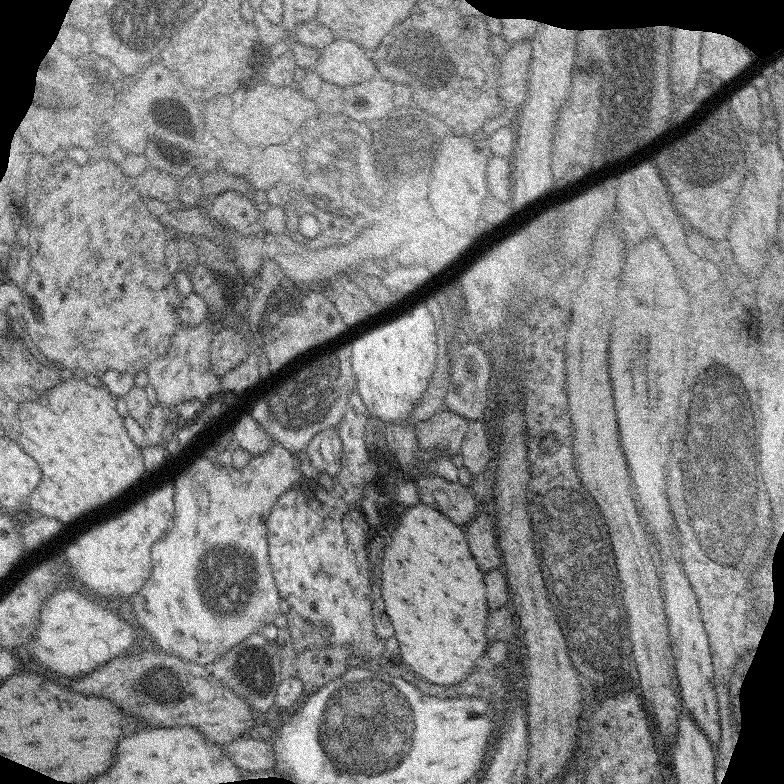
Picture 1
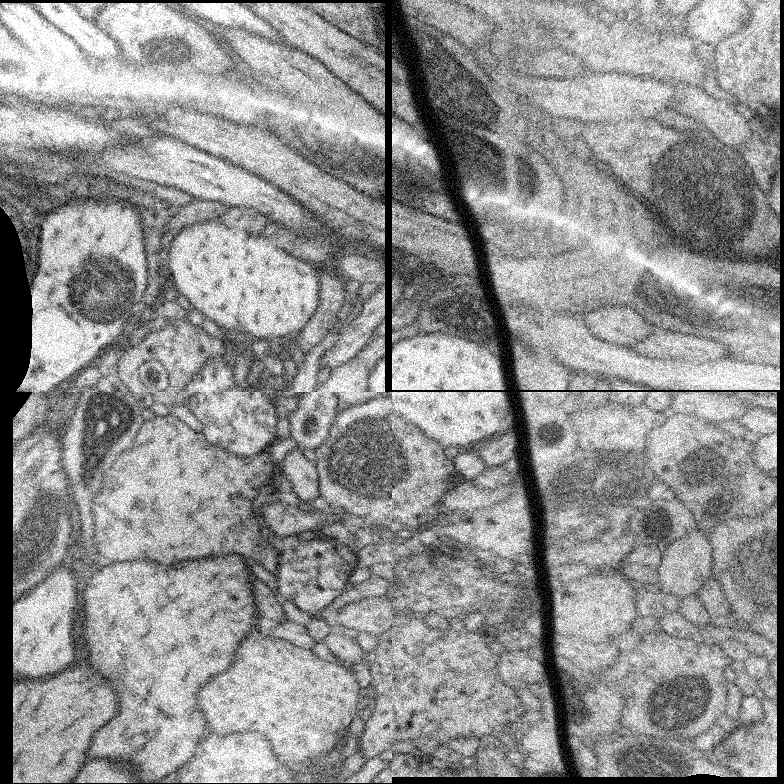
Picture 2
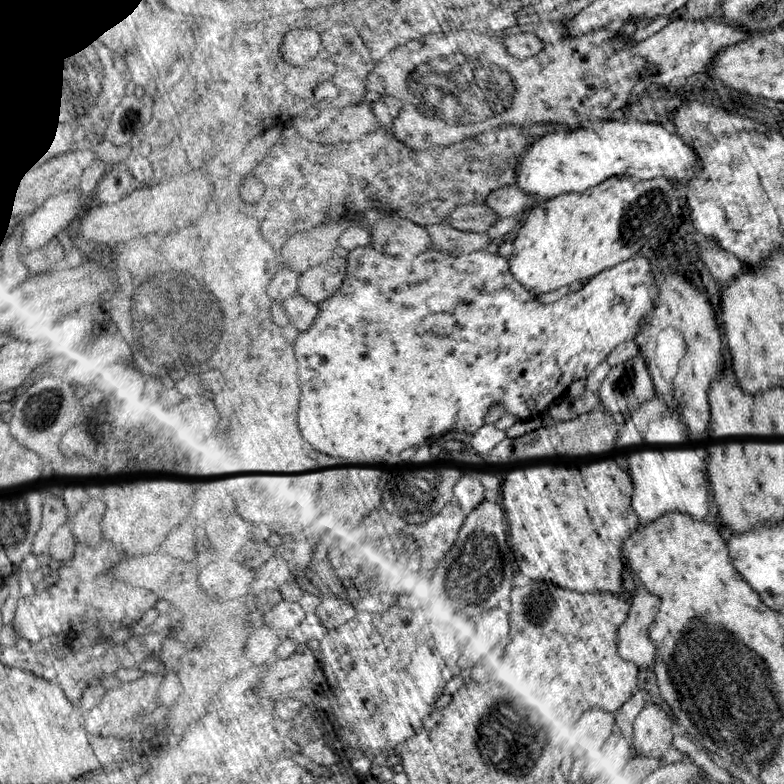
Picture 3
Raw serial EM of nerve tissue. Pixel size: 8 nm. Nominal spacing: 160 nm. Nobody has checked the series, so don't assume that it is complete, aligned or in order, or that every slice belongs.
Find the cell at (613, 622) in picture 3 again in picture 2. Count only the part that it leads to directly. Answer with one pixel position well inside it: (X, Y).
(310, 706)

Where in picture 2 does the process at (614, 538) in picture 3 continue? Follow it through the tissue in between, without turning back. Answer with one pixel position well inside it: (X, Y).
(160, 631)

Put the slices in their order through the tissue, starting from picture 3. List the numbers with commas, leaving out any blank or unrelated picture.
3, 1, 2

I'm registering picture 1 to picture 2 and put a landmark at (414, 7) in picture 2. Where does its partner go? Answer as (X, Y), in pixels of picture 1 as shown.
(768, 481)

